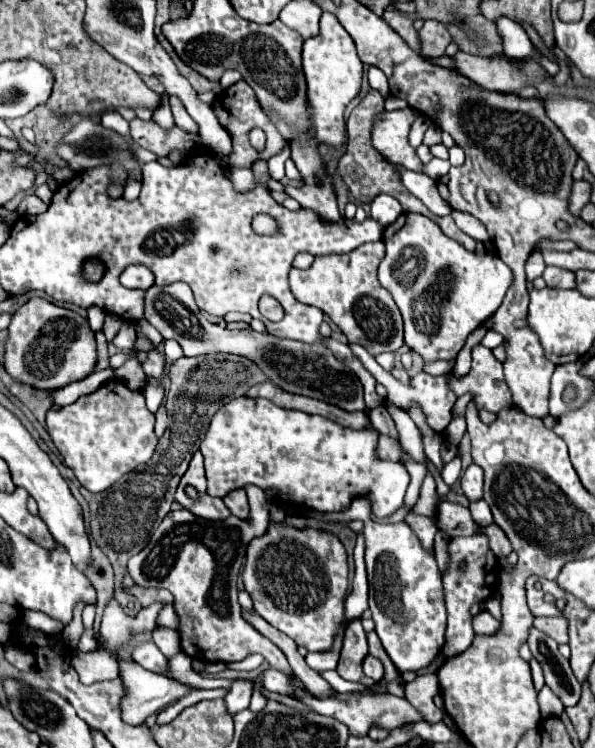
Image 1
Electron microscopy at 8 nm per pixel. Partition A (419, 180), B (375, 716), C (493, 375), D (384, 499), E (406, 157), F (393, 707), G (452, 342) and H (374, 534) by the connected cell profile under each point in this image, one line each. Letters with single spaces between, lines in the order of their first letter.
A
B F
C
D
E
G
H

